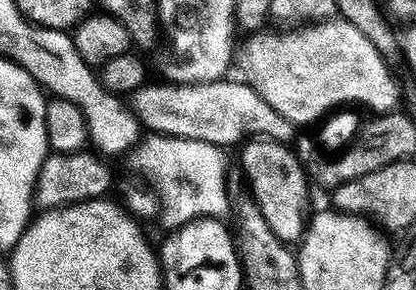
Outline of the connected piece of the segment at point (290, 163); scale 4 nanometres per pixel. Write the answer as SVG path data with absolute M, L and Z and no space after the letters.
M252 139L241 148L240 163L250 185L252 199L260 207L273 234L282 242L294 245L302 241L307 228L310 187L303 162L295 150L288 148L287 144L271 139Z

